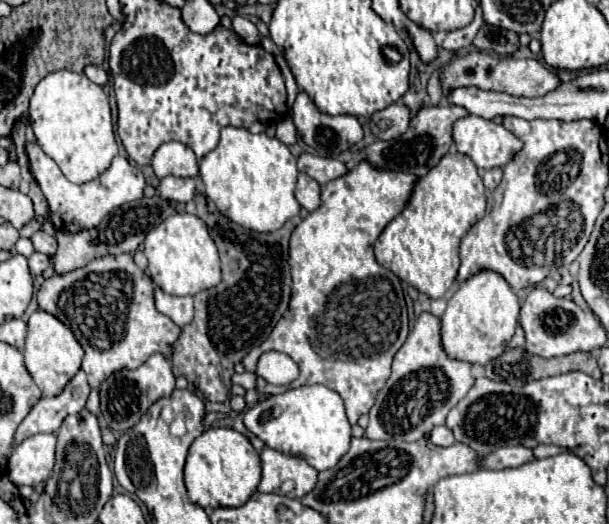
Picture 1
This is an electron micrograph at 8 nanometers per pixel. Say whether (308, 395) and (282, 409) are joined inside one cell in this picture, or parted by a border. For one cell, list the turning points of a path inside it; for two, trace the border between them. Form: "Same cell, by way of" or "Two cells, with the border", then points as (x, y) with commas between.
Same cell, by way of (293, 400)

